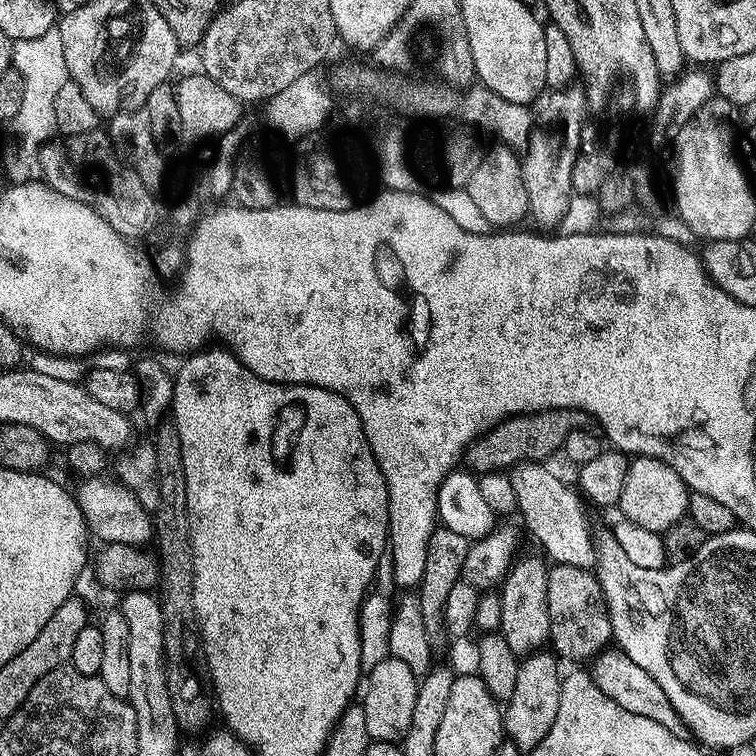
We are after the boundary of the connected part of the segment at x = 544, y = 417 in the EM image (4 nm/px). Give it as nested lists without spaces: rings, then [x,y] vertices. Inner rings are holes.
[[[546,408],[543,412],[525,412],[519,416],[510,416],[499,421],[487,430],[480,432],[478,436],[462,452],[462,460],[468,464],[467,471],[473,474],[496,472],[511,469],[511,464],[520,466],[525,462],[548,462],[552,455],[559,453],[564,447],[566,438],[570,438],[572,432],[581,427],[581,413],[571,408]]]

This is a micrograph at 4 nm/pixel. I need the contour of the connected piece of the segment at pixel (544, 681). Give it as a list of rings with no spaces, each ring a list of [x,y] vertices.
[[[536,650],[525,655],[519,661],[517,685],[513,697],[503,709],[504,731],[507,737],[516,743],[523,753],[531,753],[539,746],[542,738],[550,734],[550,726],[554,726],[554,718],[558,718],[558,702],[560,701],[560,682],[562,679],[561,661],[551,651]]]

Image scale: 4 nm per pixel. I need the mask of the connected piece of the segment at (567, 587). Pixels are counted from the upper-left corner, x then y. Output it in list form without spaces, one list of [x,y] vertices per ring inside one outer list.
[[[553,563],[548,570],[546,602],[550,614],[550,644],[561,661],[591,661],[608,648],[608,640],[610,644],[613,639],[612,620],[608,616],[604,591],[592,573],[578,566]]]

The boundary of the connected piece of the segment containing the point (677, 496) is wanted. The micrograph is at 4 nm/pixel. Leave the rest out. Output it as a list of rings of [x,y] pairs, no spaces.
[[[636,456],[629,463],[618,508],[619,511],[624,511],[621,512],[623,519],[643,526],[651,532],[664,534],[676,523],[685,519],[689,491],[678,470],[674,470],[666,462],[649,456]]]

